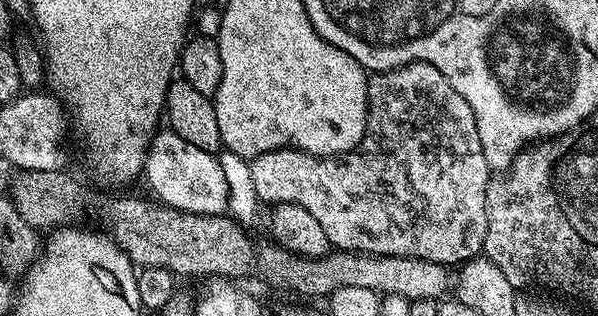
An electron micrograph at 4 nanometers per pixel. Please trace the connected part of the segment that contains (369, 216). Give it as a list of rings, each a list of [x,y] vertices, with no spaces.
[[[404,64],[402,68],[392,68],[385,72],[385,86],[389,86],[389,94],[395,102],[395,144],[391,144],[391,150],[387,150],[383,158],[373,158],[373,172],[349,172],[349,180],[341,182],[341,186],[339,182],[335,182],[337,186],[333,190],[333,202],[323,202],[325,208],[319,208],[315,204],[311,206],[315,210],[311,213],[315,222],[323,226],[323,234],[327,234],[330,245],[342,252],[368,252],[371,256],[414,256],[446,266],[460,266],[466,260],[478,259],[482,255],[487,238],[487,186],[491,179],[491,169],[483,154],[479,130],[475,126],[475,114],[471,106],[467,106],[467,98],[463,98],[463,94],[459,94],[459,90],[455,90],[455,86],[447,82],[445,75],[434,64]]]

